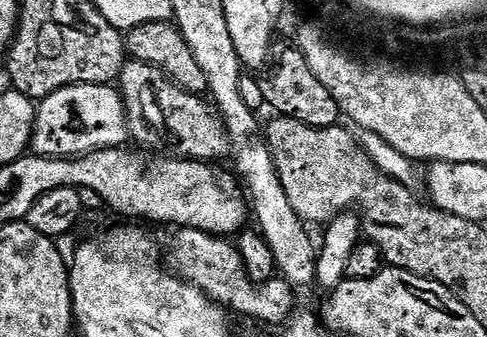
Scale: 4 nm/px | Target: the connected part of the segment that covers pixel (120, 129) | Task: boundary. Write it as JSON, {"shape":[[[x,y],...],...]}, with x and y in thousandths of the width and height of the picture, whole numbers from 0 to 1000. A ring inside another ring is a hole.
{"shape":[[[234,249],[144,252],[78,303],[62,451],[76,466],[172,466],[209,442],[240,442],[265,418],[253,282]]]}

